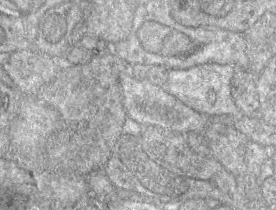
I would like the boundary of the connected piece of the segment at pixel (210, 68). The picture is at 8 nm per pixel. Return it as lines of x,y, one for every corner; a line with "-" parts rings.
216,63
201,64
186,70
170,70
168,82
163,88
200,113
209,116
239,116
242,114
233,99
231,90
231,82
235,71
236,67
231,64
222,65

